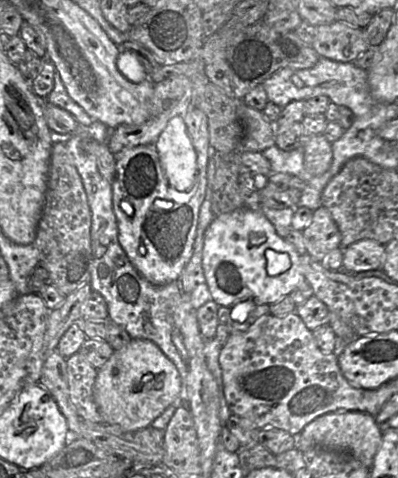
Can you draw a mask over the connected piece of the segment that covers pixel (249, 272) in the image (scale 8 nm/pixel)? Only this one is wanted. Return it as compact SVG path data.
M242 207L232 212L216 216L214 220L210 223L210 225L207 227L204 235L202 266L212 299L219 306L233 306L244 301L253 301L255 304L258 305L271 305L282 299L283 297L289 295L292 291L297 289L301 283L307 282L304 274L302 273L300 256L301 255L296 251L293 245L287 243L284 238L278 236L273 225L259 209L250 209L247 207Z

